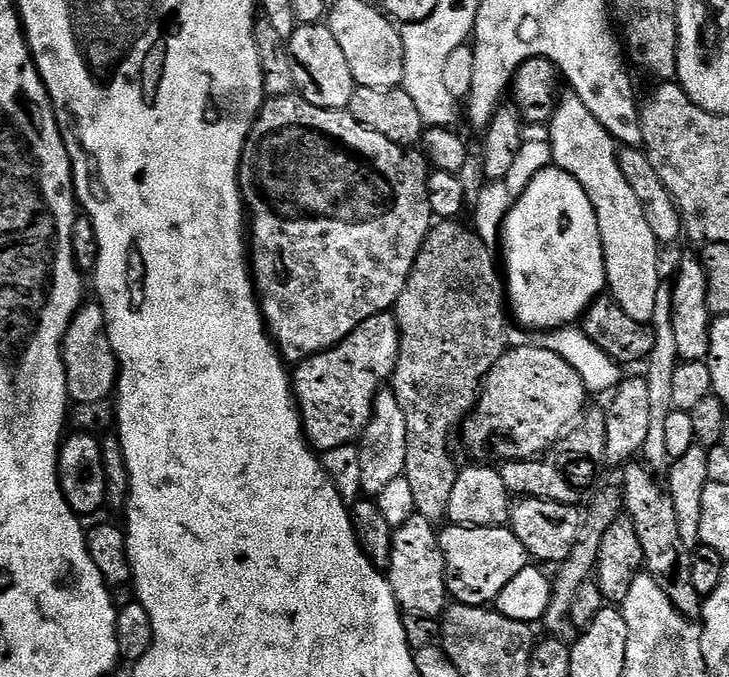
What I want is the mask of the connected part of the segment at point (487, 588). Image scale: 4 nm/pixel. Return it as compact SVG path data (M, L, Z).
M457 524L448 526L440 532L440 549L444 555L444 577L448 583L449 597L457 604L478 604L481 606L491 605L506 590L506 582L510 578L522 574L524 568L529 567L530 557L526 546L518 542L511 527L502 528L463 528Z

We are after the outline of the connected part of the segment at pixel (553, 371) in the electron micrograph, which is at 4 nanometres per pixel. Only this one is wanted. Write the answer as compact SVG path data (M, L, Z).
M528 344L521 348L509 347L502 358L494 362L490 374L484 377L480 398L462 425L464 444L474 455L496 455L500 462L543 457L585 415L584 403L588 399L588 387L582 382L578 370L574 370L574 366L570 366L570 362L566 362L566 358L562 358L557 352L551 352L547 346L531 348Z

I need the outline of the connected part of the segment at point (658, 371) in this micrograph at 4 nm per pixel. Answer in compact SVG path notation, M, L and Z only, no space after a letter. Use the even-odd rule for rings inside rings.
M661 286L658 290L658 302L654 306L654 318L650 325L654 334L654 350L650 350L646 361L646 379L650 386L650 434L646 434L646 442L642 453L647 467L653 473L667 473L670 467L668 451L666 450L666 418L670 418L673 412L672 403L674 370L677 364L681 363L678 354L678 341L674 339L674 322L672 321L672 289L668 286Z

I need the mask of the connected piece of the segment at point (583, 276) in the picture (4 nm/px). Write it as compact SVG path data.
M555 166L548 167L540 173L535 174L525 192L514 200L512 208L505 217L502 227L502 237L504 236L504 262L502 258L502 268L506 273L506 300L510 305L510 312L516 315L516 320L520 324L525 324L528 328L548 328L555 330L575 325L583 317L584 312L596 300L596 297L605 291L608 275L604 265L604 251L602 250L602 238L598 230L598 218L594 214L594 206L590 206L590 198L586 198L586 190L578 186L578 182L566 170Z

